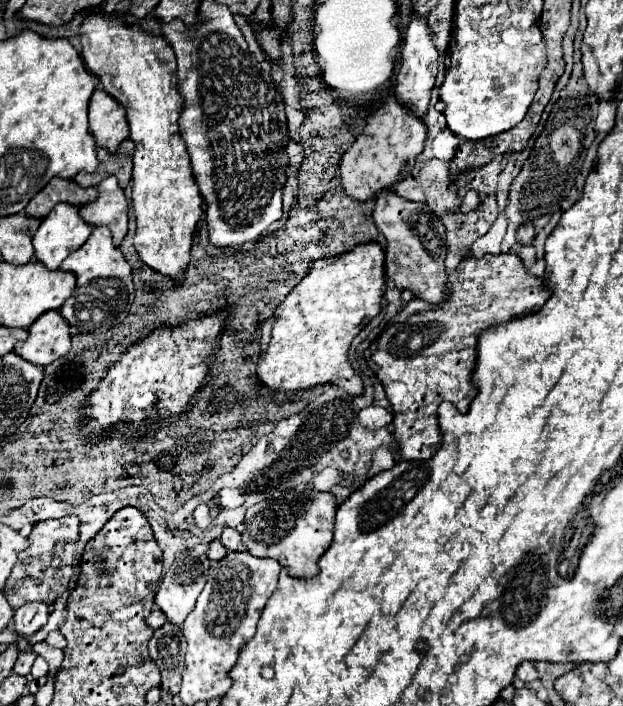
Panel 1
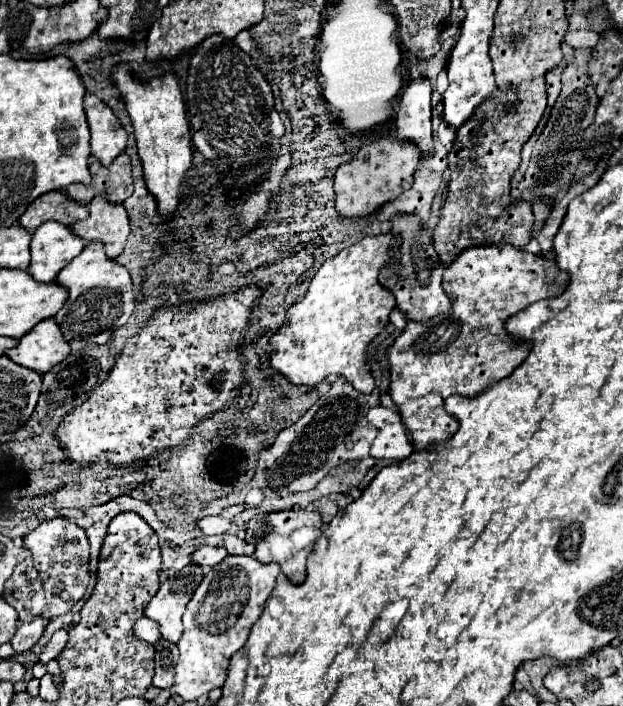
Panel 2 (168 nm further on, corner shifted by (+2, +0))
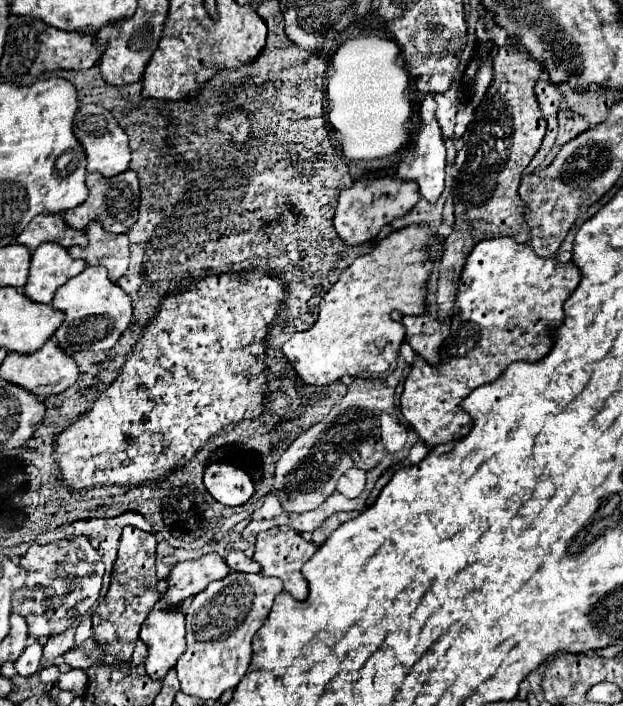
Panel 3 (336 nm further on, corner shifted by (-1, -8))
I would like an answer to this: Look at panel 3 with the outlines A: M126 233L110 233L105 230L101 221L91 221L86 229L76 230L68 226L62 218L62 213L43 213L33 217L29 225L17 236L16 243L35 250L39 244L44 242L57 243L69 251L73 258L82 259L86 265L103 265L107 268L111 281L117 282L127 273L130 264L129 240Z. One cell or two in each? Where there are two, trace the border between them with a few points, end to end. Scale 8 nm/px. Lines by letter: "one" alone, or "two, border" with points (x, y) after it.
A: two, border (86, 229), (87, 242), (85, 245), (79, 246), (75, 244), (67, 248)

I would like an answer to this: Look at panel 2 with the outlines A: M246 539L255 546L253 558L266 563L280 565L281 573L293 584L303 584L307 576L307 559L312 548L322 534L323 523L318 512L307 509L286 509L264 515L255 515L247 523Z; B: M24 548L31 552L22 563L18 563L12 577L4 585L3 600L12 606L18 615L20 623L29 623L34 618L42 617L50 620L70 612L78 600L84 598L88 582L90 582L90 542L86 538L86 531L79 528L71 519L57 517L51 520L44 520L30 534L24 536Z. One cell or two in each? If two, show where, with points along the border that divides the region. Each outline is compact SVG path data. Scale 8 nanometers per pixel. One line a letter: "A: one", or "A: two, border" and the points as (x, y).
A: one
B: one

